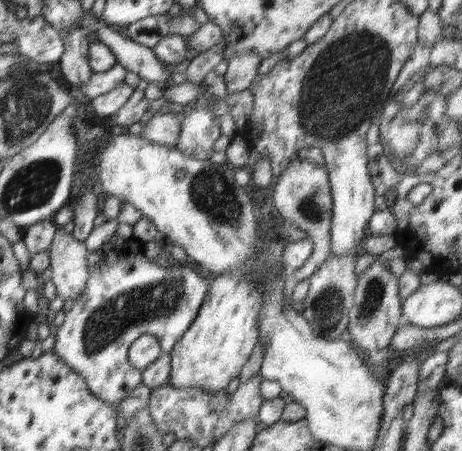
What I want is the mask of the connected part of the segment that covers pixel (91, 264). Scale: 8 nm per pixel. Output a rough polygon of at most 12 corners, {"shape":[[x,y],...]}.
{"shape":[[117,233],[53,351],[117,406],[142,382],[141,335],[171,352],[214,278]]}

